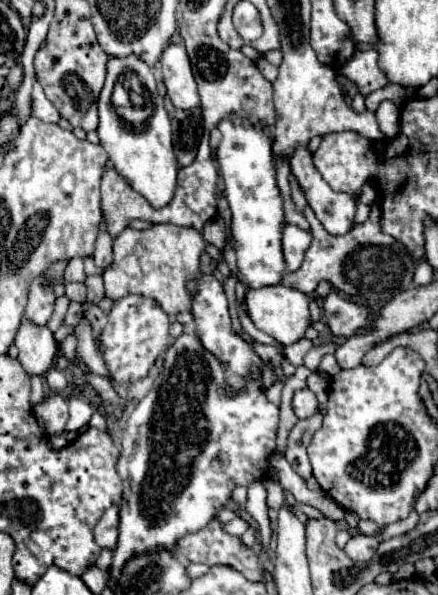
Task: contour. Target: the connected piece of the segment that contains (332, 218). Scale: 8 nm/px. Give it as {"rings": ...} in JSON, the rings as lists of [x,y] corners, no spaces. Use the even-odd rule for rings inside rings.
{"rings":[[[306,147],[296,149],[290,169],[296,175],[308,205],[316,213],[318,221],[328,229],[332,235],[344,235],[354,225],[354,213],[356,213],[356,201],[348,197],[346,193],[336,193],[330,189],[330,185],[322,179],[322,175],[316,171],[312,163],[312,155]]]}

